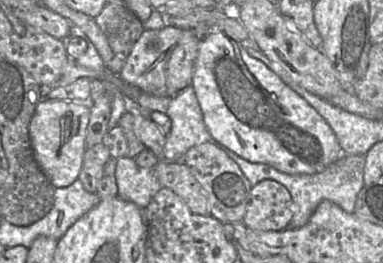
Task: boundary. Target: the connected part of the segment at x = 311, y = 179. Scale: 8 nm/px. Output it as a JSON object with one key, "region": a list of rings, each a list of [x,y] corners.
{"region":[[[220,144],[217,145],[237,163],[252,186],[264,180],[272,180],[287,188],[291,194],[293,211],[293,216],[288,228],[300,228],[305,225],[319,203],[323,200],[333,202],[347,213],[354,213],[356,198],[364,186],[363,170],[365,158],[363,155],[349,155],[343,153],[322,172],[314,174],[287,174],[269,165],[245,160],[227,147]]]}

